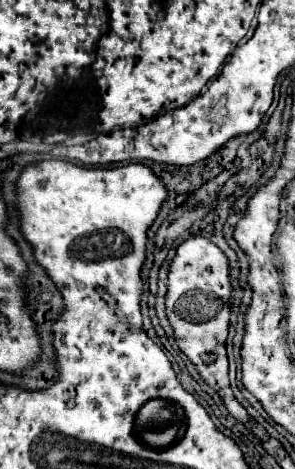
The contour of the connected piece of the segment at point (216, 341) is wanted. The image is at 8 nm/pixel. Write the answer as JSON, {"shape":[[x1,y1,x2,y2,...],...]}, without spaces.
{"shape":[[190,237,180,243,174,259,170,261,166,291,166,315,174,329,176,343,180,351,196,365,200,377,220,395,228,413,244,425,256,427,256,421,252,421,246,409,234,399,228,383,228,357,224,339,228,337,230,295,232,285,228,279,228,259,224,253,204,237]]}

